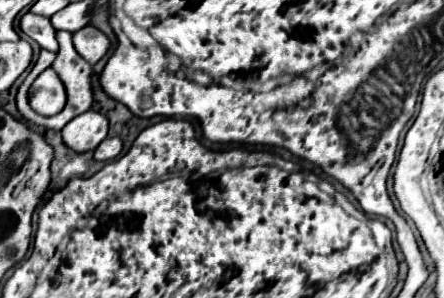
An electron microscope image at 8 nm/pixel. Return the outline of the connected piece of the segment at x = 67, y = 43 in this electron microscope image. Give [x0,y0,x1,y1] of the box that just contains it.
[51,31,93,111]

